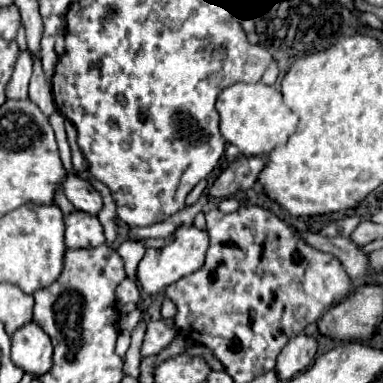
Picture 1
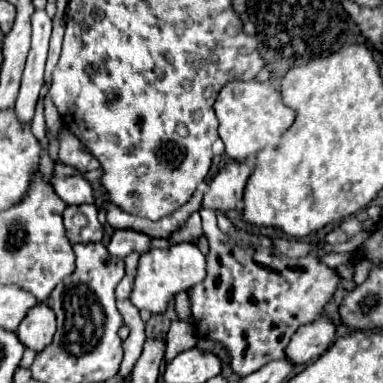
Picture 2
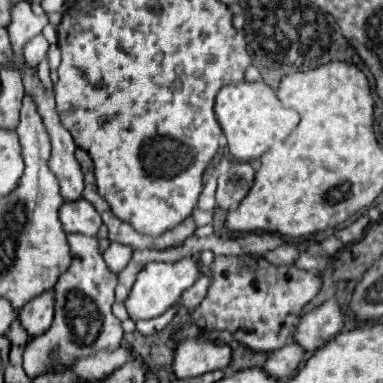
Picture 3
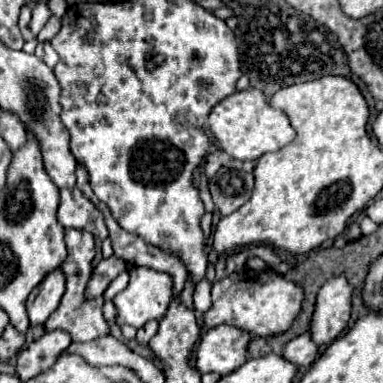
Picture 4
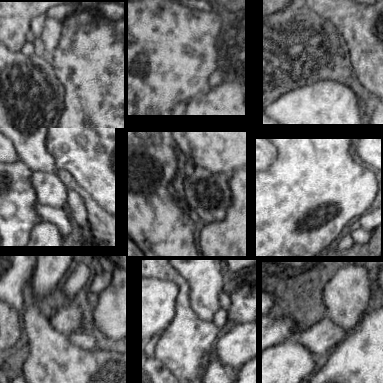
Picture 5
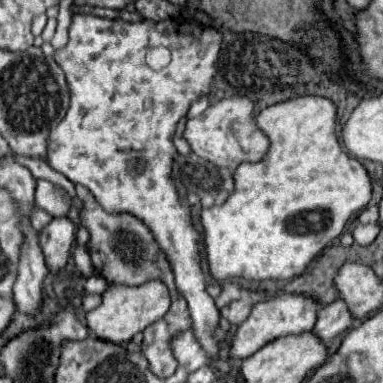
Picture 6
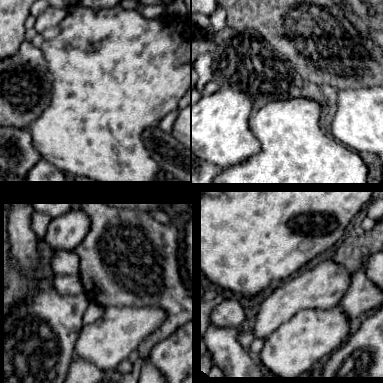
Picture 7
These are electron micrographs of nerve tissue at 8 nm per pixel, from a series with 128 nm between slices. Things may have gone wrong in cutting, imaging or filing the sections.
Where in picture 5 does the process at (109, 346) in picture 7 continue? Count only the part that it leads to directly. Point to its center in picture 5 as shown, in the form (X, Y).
(146, 308)

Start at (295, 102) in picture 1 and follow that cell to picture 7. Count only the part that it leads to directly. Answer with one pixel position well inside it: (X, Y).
(277, 218)

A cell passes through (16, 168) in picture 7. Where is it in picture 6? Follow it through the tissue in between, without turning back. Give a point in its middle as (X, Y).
(39, 169)

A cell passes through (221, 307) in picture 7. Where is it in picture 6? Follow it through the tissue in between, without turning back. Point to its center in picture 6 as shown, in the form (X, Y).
(237, 313)

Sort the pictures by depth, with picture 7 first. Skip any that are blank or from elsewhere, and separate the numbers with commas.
7, 6, 5, 4, 3, 2, 1

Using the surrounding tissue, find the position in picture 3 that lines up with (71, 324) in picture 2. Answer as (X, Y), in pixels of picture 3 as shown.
(68, 326)

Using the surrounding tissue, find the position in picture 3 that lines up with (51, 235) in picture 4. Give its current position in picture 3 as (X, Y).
(47, 233)

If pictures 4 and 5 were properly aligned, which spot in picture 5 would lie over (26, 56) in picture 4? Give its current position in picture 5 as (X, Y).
(24, 60)

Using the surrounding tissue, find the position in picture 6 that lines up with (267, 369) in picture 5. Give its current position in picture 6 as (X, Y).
(262, 369)

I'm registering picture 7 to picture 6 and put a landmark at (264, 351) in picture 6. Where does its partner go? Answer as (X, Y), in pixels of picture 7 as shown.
(271, 340)

